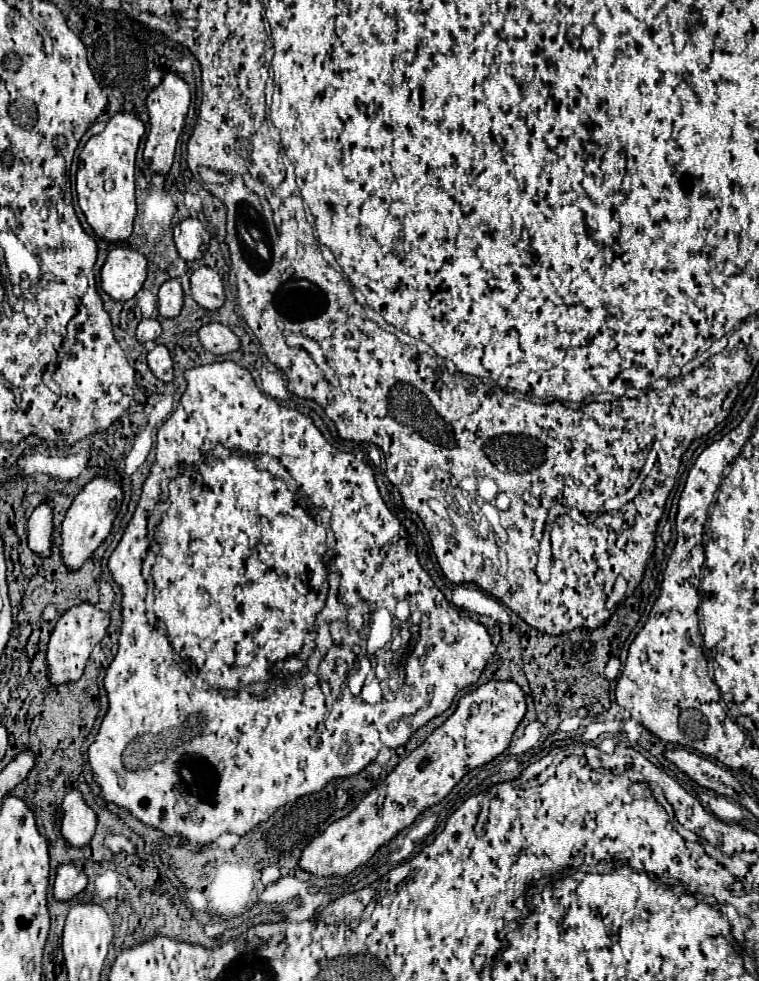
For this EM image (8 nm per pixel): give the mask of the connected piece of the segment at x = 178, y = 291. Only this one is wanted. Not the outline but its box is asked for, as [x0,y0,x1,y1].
[158,280,182,318]

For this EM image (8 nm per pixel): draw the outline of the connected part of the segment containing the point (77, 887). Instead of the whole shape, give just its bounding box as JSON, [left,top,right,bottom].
[54,864,88,900]

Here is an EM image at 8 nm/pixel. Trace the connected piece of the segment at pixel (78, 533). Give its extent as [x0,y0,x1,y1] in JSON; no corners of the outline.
[60,478,122,572]

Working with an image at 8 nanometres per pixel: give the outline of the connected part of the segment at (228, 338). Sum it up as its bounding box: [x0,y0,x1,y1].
[198,322,240,354]

